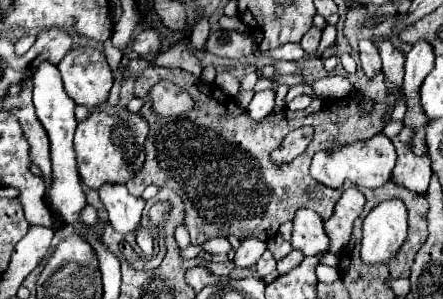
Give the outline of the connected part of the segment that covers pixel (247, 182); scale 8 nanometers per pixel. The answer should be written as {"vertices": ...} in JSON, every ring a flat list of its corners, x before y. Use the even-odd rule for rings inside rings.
{"vertices":[[153,66,145,68,135,76,135,96,139,96,143,102,149,102,147,90,159,80,169,80,185,88,195,100,195,106,191,112,179,118,155,118,151,108,143,104,139,114,149,122,149,134,145,142,147,160,139,172,139,178,127,182,127,190,131,190,131,196,141,196,151,184,177,188,187,202,187,228,191,234,191,244,203,244,209,238,227,234,235,234,237,238,253,234,255,238,267,242,277,234,283,222,293,220,299,208,309,208,327,220,335,206,335,198,339,198,339,190,319,186,319,182,309,178,313,154,319,150,332,153,336,146,367,140,383,130,385,104,377,102,369,116,361,116,359,108,365,102,353,96,341,100,323,100,317,106,311,104,303,112,283,110,265,122,255,122,247,116,233,118,231,126,231,116,247,112,233,104,231,98,215,84,199,82,199,78,185,70],[305,124,315,128,311,146,307,146,307,150,293,162,275,166,269,160,269,154,279,148,279,142,291,130]]}

